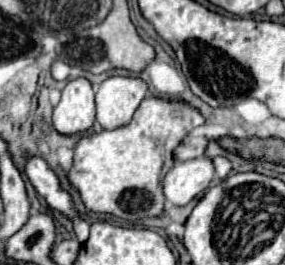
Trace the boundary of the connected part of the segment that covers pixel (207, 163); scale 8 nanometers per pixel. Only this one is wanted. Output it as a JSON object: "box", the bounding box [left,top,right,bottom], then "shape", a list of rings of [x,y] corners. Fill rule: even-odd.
{"box":[163,157,215,207],"shape":[[[207,157],[175,163],[163,179],[165,199],[177,207],[183,207],[209,187],[213,175],[215,167],[213,161]]]}

